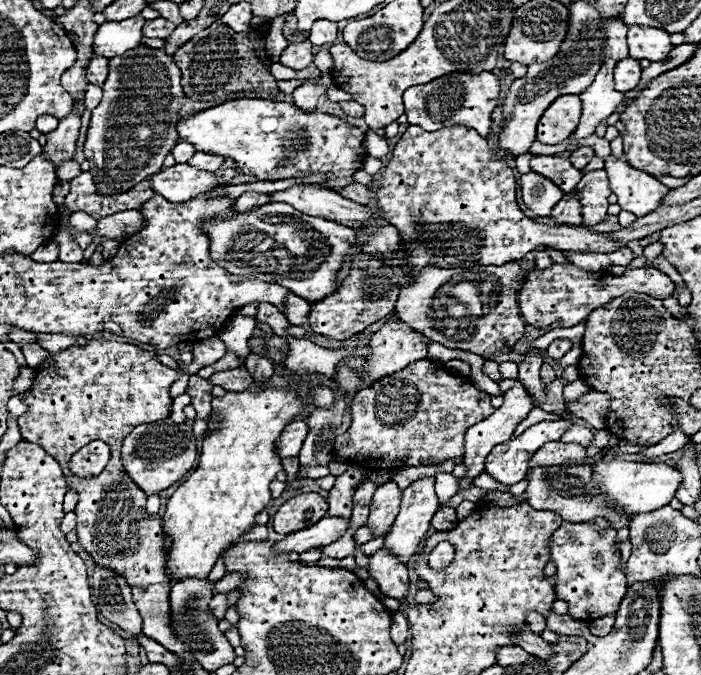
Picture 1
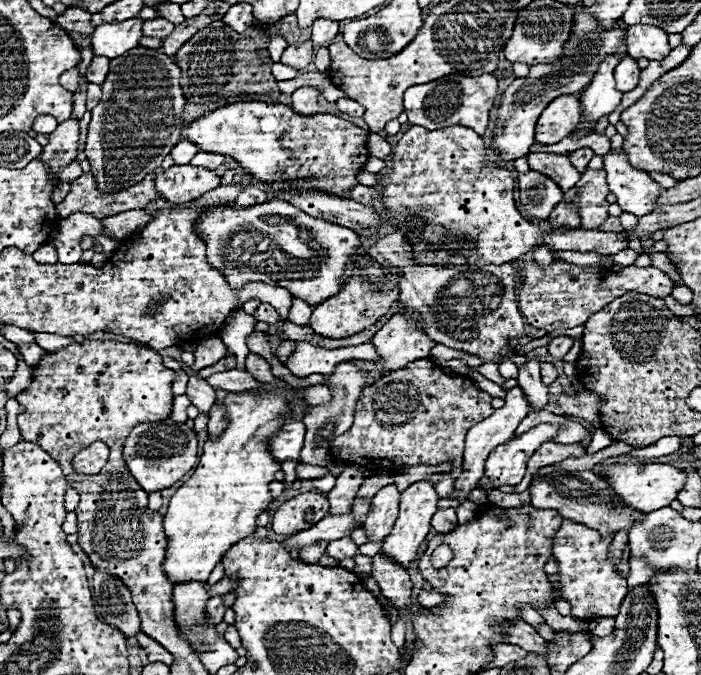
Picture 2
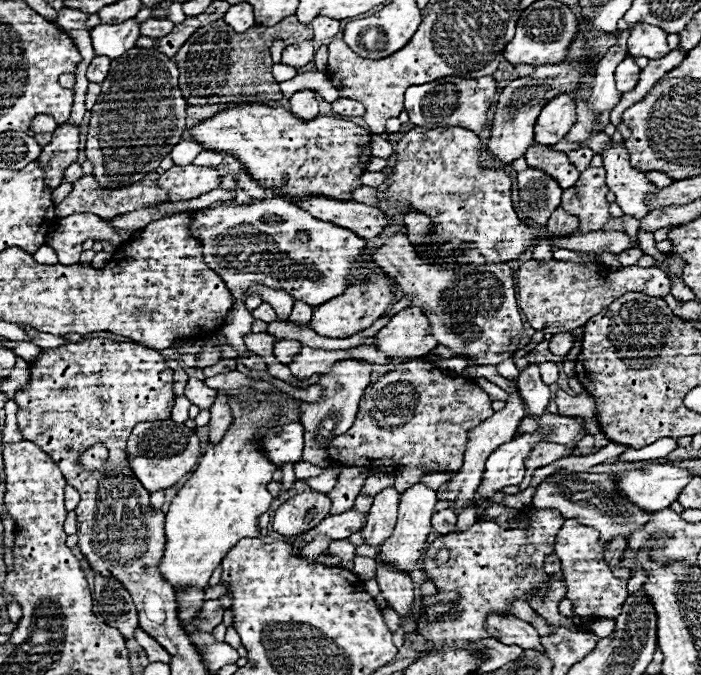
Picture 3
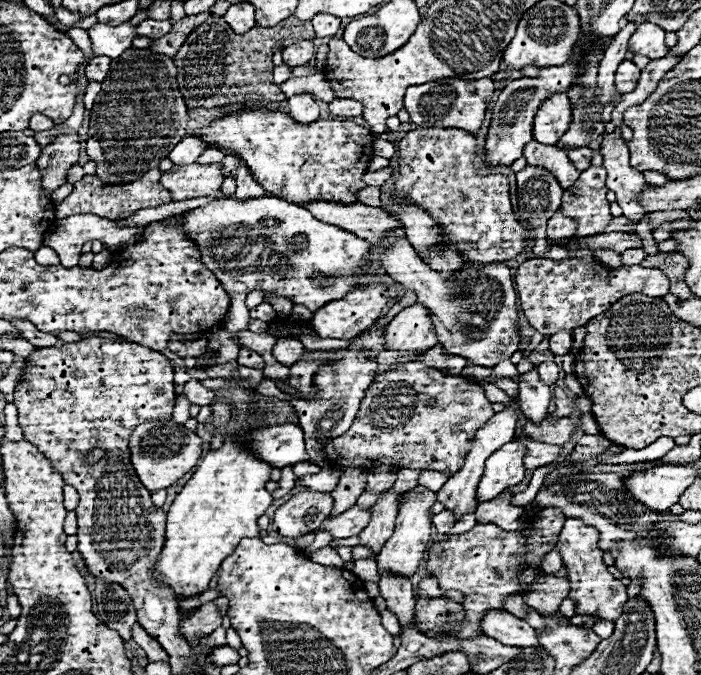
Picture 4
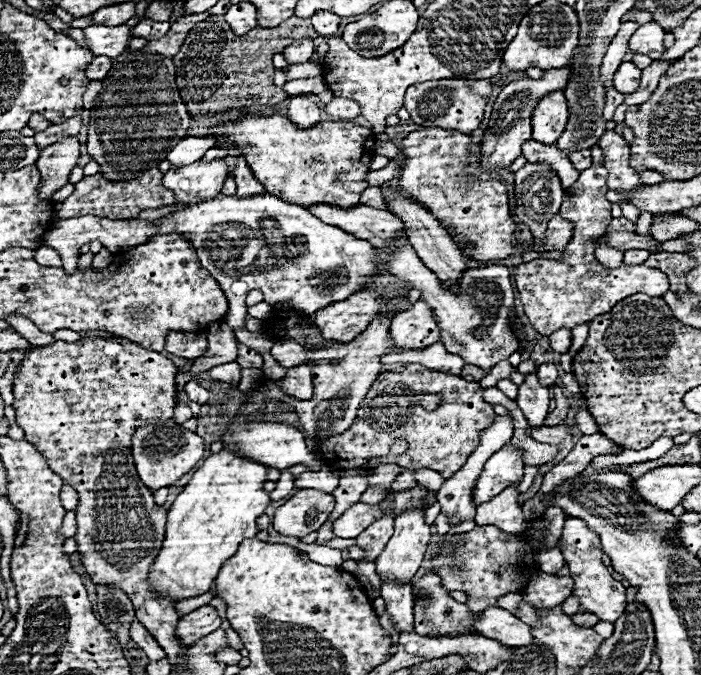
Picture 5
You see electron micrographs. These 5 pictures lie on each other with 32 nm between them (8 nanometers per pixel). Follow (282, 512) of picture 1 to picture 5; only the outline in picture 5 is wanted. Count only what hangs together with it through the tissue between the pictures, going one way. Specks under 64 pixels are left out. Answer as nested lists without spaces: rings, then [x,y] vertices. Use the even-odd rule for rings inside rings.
[[[302,488],[280,508],[276,508],[272,526],[284,536],[304,538],[310,532],[316,532],[328,520],[334,504],[332,494],[314,488]]]

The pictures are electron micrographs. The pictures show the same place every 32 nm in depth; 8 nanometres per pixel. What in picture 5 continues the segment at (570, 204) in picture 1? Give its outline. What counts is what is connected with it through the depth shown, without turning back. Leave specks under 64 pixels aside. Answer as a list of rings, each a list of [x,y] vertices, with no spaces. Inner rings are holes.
[[[554,216],[548,222],[548,230],[544,232],[544,238],[542,238],[542,252],[564,250],[570,238],[572,238],[572,222],[560,216]]]

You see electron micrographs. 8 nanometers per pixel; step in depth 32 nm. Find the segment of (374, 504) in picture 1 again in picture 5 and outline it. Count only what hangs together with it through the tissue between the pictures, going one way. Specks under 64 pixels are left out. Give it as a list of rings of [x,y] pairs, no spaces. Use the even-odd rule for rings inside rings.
[[[388,514],[376,522],[372,522],[358,538],[356,538],[356,546],[364,548],[366,556],[360,558],[362,562],[374,562],[376,556],[380,556],[380,552],[384,550],[384,544],[390,540],[394,532],[394,516]]]

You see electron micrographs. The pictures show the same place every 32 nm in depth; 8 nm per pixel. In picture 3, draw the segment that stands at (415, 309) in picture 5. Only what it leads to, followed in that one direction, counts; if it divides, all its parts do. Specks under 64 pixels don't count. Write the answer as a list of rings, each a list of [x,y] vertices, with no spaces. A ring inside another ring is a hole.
[[[416,306],[400,310],[380,332],[378,346],[382,352],[392,354],[392,366],[400,366],[406,360],[426,356],[434,350],[436,338],[428,334],[428,320],[424,312]]]

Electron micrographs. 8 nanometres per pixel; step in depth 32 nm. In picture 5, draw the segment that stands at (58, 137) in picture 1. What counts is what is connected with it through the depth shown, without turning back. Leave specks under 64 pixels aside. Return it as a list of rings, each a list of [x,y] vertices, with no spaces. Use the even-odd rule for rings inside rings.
[[[66,138],[56,144],[40,150],[36,162],[42,180],[40,180],[40,200],[52,200],[52,194],[68,184],[68,174],[76,166],[80,142],[76,138]]]

